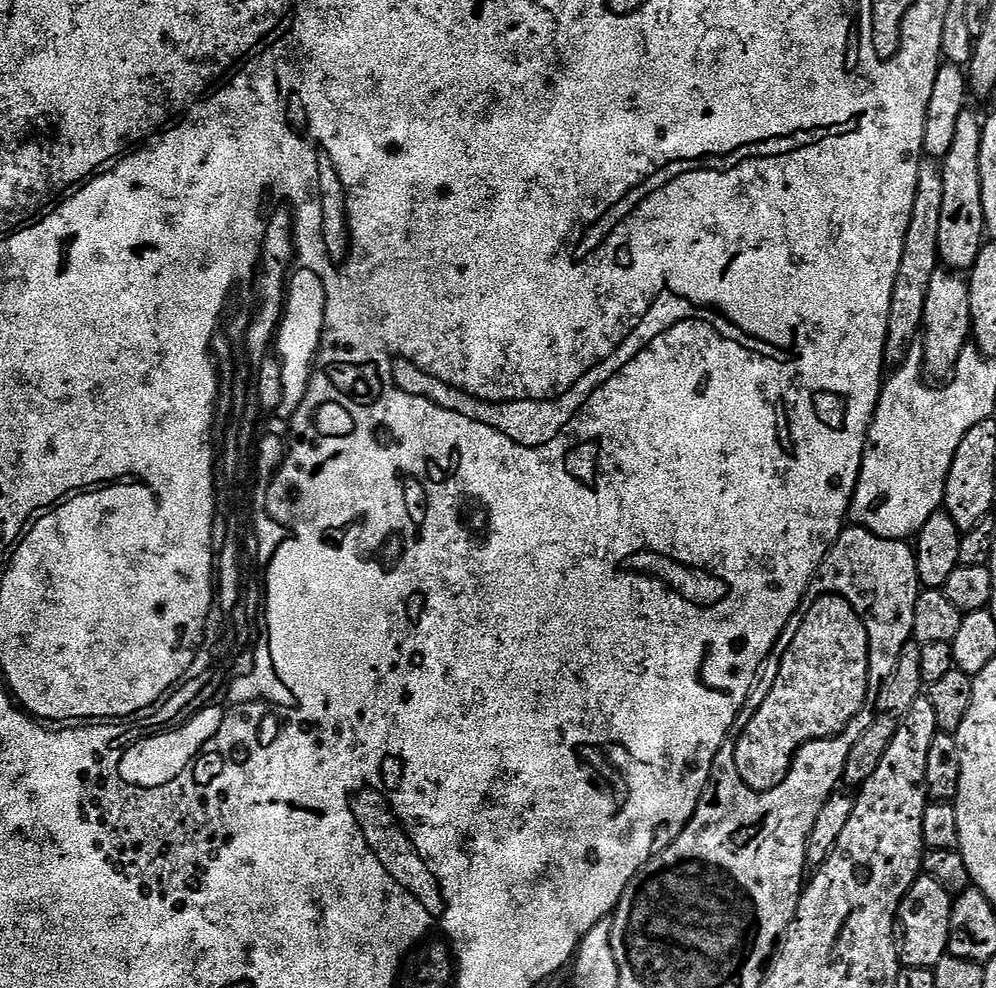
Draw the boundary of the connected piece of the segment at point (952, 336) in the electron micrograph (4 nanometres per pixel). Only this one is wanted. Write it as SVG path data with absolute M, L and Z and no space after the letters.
M943 266L936 269L930 286L926 289L926 310L922 329L924 349L924 371L929 377L944 382L956 371L956 363L962 350L969 347L972 336L972 315L970 314L970 286L959 271Z

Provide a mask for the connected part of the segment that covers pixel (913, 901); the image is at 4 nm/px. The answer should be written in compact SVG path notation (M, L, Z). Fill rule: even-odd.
M923 874L916 877L916 881L902 898L898 913L898 924L902 929L900 962L903 967L933 969L941 958L948 955L953 899L945 888L934 882L934 878Z

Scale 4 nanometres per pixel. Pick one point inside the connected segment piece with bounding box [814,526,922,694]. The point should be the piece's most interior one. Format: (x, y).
(879, 577)

